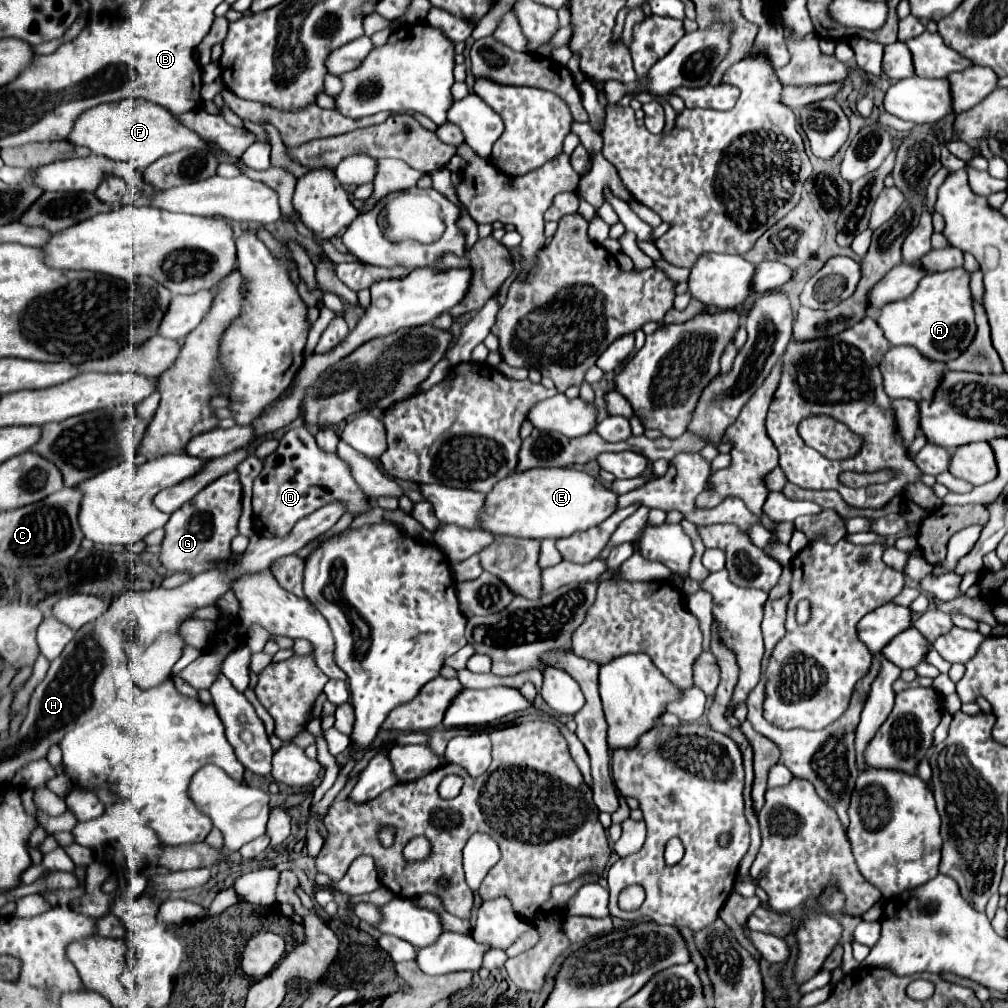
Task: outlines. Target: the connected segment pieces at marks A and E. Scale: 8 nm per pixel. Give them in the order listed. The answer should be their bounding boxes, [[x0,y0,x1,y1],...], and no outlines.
[[876,268,976,362],[478,468,616,538]]

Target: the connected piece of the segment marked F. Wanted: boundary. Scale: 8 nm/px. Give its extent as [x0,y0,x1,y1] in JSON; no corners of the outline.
[68,100,204,172]

